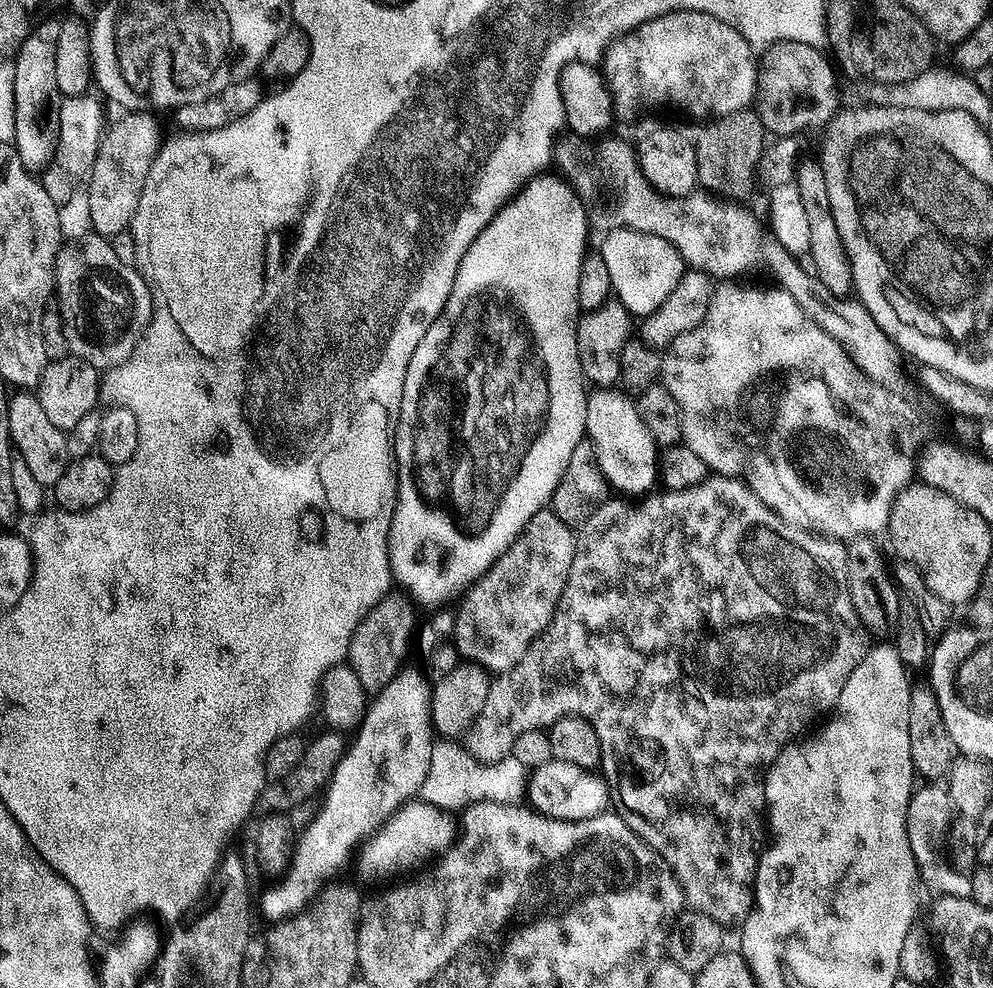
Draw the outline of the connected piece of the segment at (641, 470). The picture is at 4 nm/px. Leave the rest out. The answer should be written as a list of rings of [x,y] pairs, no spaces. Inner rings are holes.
[[[620,390],[589,391],[584,431],[587,439],[592,441],[592,447],[596,450],[596,461],[609,485],[615,491],[617,488],[620,491],[617,493],[620,494],[643,493],[646,490],[643,488],[649,486],[654,474],[658,445],[650,438],[650,430],[642,426],[642,418],[638,418],[633,397]]]

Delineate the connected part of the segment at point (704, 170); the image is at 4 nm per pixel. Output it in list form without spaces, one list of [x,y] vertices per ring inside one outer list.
[[[741,110],[709,119],[699,128],[700,133],[694,136],[699,187],[733,202],[747,201],[747,196],[752,192],[752,166],[757,165],[766,146],[764,123],[758,119],[755,111]]]

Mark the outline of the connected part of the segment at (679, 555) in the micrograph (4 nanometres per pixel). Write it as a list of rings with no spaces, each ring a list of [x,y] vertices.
[[[712,474],[689,488],[683,488],[677,492],[665,490],[665,492],[658,493],[657,496],[647,496],[645,495],[643,498],[640,498],[645,498],[645,500],[640,500],[637,504],[627,504],[624,501],[627,499],[624,498],[616,498],[620,500],[609,498],[604,501],[604,505],[601,508],[594,510],[594,514],[590,514],[590,518],[578,530],[576,549],[574,550],[574,562],[570,562],[570,574],[566,578],[566,586],[562,590],[562,598],[558,602],[558,606],[554,610],[554,614],[550,618],[546,630],[542,630],[542,634],[528,645],[528,649],[522,654],[522,658],[518,658],[518,662],[510,671],[501,672],[492,680],[490,694],[486,694],[486,702],[482,705],[482,710],[474,718],[474,722],[469,725],[467,731],[464,732],[462,744],[473,759],[479,760],[482,764],[493,764],[502,758],[510,756],[512,754],[511,747],[514,746],[515,739],[526,731],[547,730],[552,727],[554,722],[558,722],[558,718],[562,718],[563,716],[581,716],[582,718],[586,718],[590,722],[590,726],[594,726],[594,734],[598,734],[598,742],[600,743],[600,768],[602,769],[604,779],[608,781],[610,804],[616,815],[622,818],[622,822],[626,822],[626,826],[630,826],[630,830],[634,830],[634,834],[638,839],[643,840],[657,856],[660,856],[668,863],[668,868],[674,874],[677,882],[680,883],[680,889],[684,891],[684,899],[691,911],[706,914],[706,918],[714,918],[714,922],[718,922],[722,926],[729,926],[728,924],[740,926],[743,925],[745,918],[748,917],[754,907],[756,867],[760,861],[760,853],[762,851],[760,839],[763,836],[765,839],[766,836],[764,775],[768,773],[768,767],[772,765],[774,758],[778,758],[778,754],[782,751],[784,745],[791,744],[793,740],[797,739],[805,731],[803,728],[807,724],[814,723],[820,715],[823,717],[835,709],[838,698],[842,694],[842,686],[846,686],[846,678],[850,678],[854,666],[858,666],[858,662],[862,662],[862,658],[866,655],[870,647],[870,640],[864,628],[860,625],[858,614],[850,602],[850,590],[846,582],[846,547],[841,541],[817,536],[811,532],[804,531],[803,528],[796,527],[794,524],[787,524],[779,514],[767,508],[750,491],[748,485],[739,478]]]

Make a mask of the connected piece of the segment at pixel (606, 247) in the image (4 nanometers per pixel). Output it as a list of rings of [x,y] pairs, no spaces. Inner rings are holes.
[[[619,228],[603,233],[601,240],[604,241],[598,245],[598,251],[606,262],[606,271],[610,274],[615,299],[619,300],[621,306],[632,313],[633,317],[643,318],[656,310],[666,299],[666,294],[670,294],[674,286],[678,286],[686,270],[684,259],[670,242],[666,242],[666,238]]]

